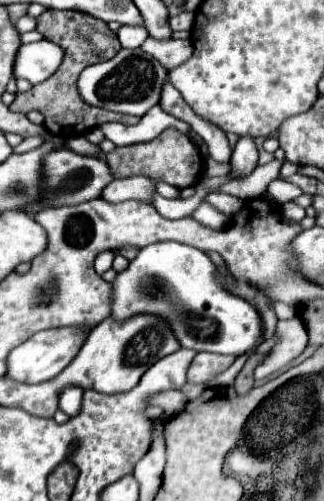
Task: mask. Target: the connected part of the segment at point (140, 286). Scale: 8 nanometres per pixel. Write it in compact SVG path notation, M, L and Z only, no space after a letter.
M154 242L140 248L124 272L112 280L110 318L128 320L134 314L154 314L170 322L182 348L240 356L262 342L260 316L242 298L230 294L216 282L216 266L198 248L178 242Z

